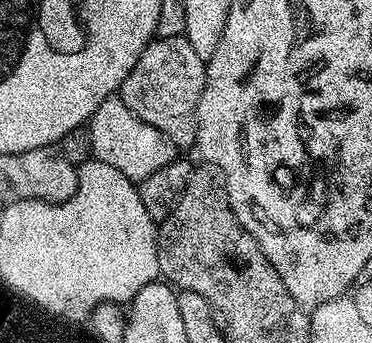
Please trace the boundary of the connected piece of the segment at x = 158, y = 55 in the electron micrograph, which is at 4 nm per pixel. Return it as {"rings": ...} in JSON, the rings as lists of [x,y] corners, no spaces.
{"rings":[[[183,35],[160,37],[150,41],[143,55],[139,55],[135,67],[123,79],[119,95],[135,116],[155,127],[170,145],[181,151],[192,150],[197,139],[197,104],[203,95],[207,61],[197,54],[198,46]]]}

